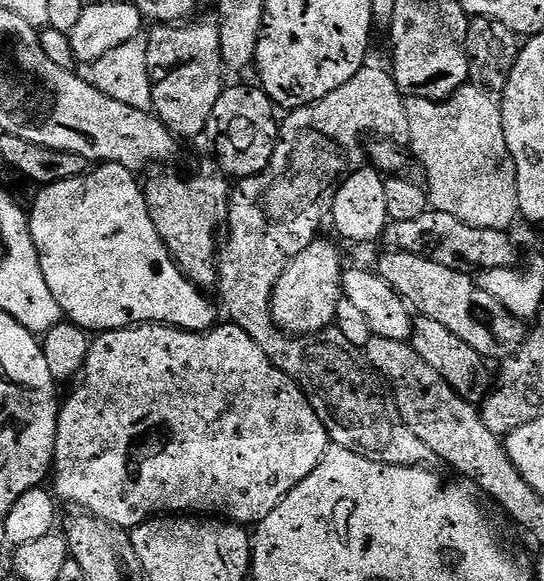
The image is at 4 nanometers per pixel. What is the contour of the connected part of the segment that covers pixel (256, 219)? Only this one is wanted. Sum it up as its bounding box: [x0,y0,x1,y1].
[217,65,435,467]

